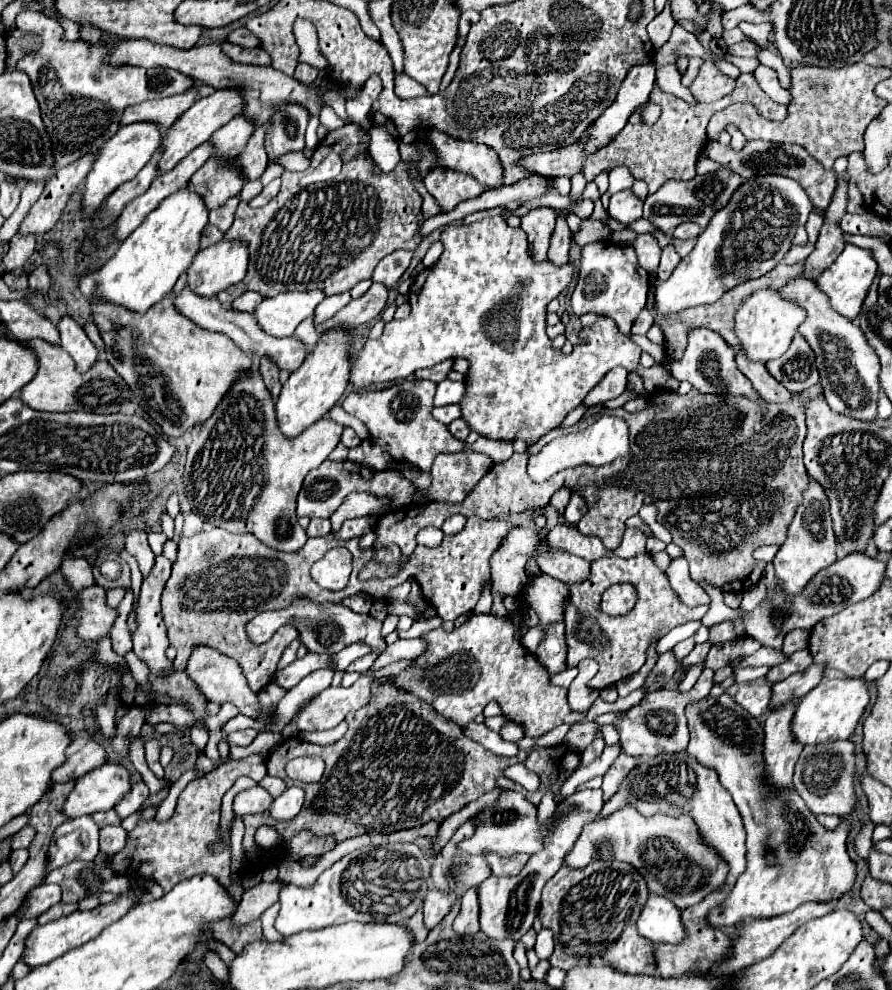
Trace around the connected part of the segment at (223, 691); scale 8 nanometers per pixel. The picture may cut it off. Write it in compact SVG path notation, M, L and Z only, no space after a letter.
M199 646L199 648L193 650L193 654L191 654L189 662L187 662L185 672L195 682L195 686L203 692L203 696L207 700L217 702L217 704L233 702L239 708L239 712L243 712L249 718L257 718L261 714L261 704L259 704L257 692L251 692L251 688L247 686L247 680L245 680L243 672L241 672L239 664L233 658L227 658L221 652L215 652L211 648Z

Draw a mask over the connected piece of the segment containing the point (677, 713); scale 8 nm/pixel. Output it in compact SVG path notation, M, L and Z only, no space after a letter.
M705 668L697 684L689 692L677 692L677 690L655 690L653 694L647 694L637 706L627 710L617 722L615 728L619 730L619 746L629 756L659 756L659 754L671 754L671 752L683 752L689 742L689 730L687 730L687 718L685 718L685 706L691 700L705 698L713 688L713 670Z

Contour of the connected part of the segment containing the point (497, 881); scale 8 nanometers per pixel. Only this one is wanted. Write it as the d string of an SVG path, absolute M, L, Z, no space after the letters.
M583 790L583 792L575 792L573 796L569 796L565 802L558 805L557 812L562 812L557 819L555 825L550 831L550 835L544 841L544 846L529 858L529 862L525 864L525 868L521 870L521 874L517 876L517 880L507 880L507 878L497 878L497 876L489 876L479 888L479 922L481 922L481 930L489 936L489 938L511 938L511 940L519 940L531 926L533 926L533 918L539 910L539 900L541 900L541 890L545 886L545 882L561 868L565 854L571 852L575 838L579 838L579 832L583 830L583 826L587 822L593 822L595 816L599 814L599 808L603 808L603 792L601 790Z

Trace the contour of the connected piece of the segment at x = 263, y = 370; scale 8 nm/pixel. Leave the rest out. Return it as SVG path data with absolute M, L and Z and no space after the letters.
M263 358L263 360L259 362L259 374L261 374L263 382L267 384L267 388L269 388L271 396L273 396L273 400L277 400L277 396L279 396L279 392L281 392L279 368L277 368L271 360L265 360L265 358Z

